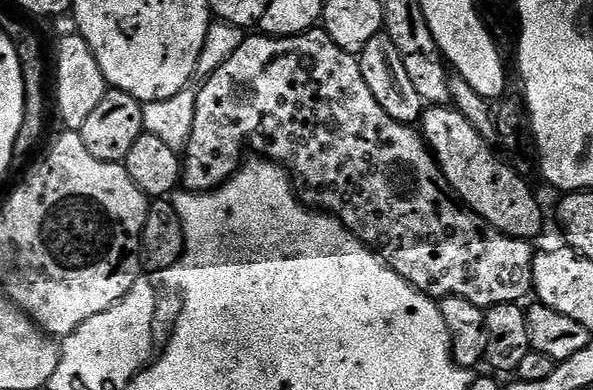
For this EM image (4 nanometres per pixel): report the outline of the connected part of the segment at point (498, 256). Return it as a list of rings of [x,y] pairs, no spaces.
[[[319,27],[297,36],[252,35],[242,42],[242,46],[238,46],[238,50],[234,50],[234,54],[230,54],[230,58],[226,58],[226,62],[222,62],[222,66],[218,66],[218,70],[214,70],[214,74],[210,74],[208,80],[196,88],[194,124],[190,126],[188,140],[182,149],[182,184],[187,191],[211,192],[212,189],[225,184],[241,167],[240,155],[244,152],[244,144],[249,144],[256,151],[253,153],[257,157],[267,158],[273,164],[279,164],[288,173],[292,186],[303,204],[340,220],[342,226],[346,226],[346,230],[350,230],[364,245],[383,258],[403,280],[410,282],[410,286],[414,286],[433,300],[439,302],[448,296],[457,296],[466,298],[474,302],[474,306],[487,310],[495,304],[520,304],[523,296],[533,291],[532,267],[536,257],[533,245],[529,241],[520,240],[517,236],[507,236],[502,230],[490,226],[490,222],[486,222],[473,208],[469,208],[458,199],[456,193],[452,191],[450,182],[446,182],[438,162],[432,156],[432,151],[424,143],[423,135],[415,127],[394,122],[394,118],[390,118],[390,114],[386,114],[386,110],[378,106],[374,94],[370,94],[370,89],[362,78],[359,59],[353,53],[338,47],[327,32]]]

